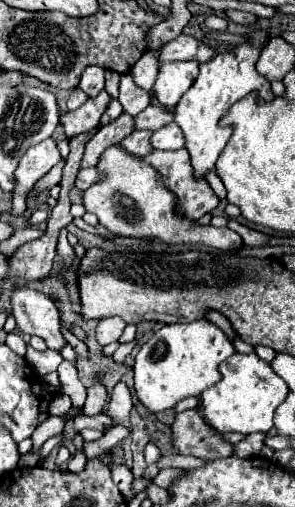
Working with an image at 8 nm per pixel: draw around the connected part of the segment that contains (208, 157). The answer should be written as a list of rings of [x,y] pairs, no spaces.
[[[255,32],[255,34],[247,34],[249,38],[257,40],[259,46],[237,46],[231,52],[221,52],[217,54],[211,62],[201,64],[201,72],[197,76],[197,80],[191,84],[191,88],[183,94],[183,98],[179,100],[179,104],[173,108],[173,116],[175,116],[175,124],[183,130],[185,136],[185,148],[191,154],[191,168],[193,168],[193,176],[197,180],[203,180],[207,172],[215,170],[215,162],[219,158],[219,152],[225,148],[231,130],[219,126],[219,120],[229,112],[229,108],[245,98],[251,92],[257,92],[263,100],[273,100],[273,92],[269,82],[255,70],[255,60],[259,58],[261,52],[261,44],[267,42],[267,34],[265,32]]]

